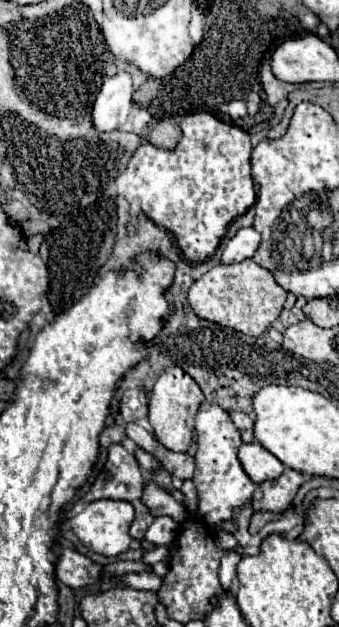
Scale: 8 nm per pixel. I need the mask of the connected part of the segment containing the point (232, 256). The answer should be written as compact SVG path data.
M240 228L236 236L228 242L222 254L222 264L234 264L252 258L258 246L260 246L260 234L254 228Z

